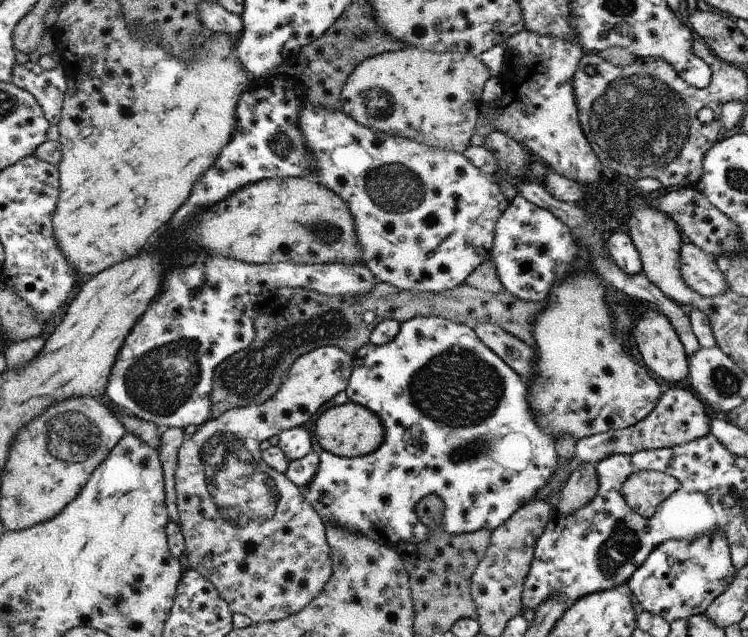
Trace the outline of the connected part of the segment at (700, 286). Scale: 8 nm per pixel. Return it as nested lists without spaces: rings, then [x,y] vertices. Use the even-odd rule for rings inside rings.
[[[692,243],[680,248],[680,276],[684,284],[700,296],[714,298],[728,292],[726,276],[720,272],[714,256],[706,254]]]

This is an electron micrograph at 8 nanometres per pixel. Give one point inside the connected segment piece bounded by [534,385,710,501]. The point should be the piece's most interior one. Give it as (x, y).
(680, 416)

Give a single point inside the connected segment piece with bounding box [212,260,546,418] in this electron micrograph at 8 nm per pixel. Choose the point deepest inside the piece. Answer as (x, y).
(297, 321)

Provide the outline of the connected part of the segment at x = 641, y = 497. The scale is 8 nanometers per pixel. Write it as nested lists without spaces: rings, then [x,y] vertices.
[[[638,471],[624,481],[620,492],[636,514],[649,519],[657,513],[658,506],[680,487],[675,476],[660,471]]]

